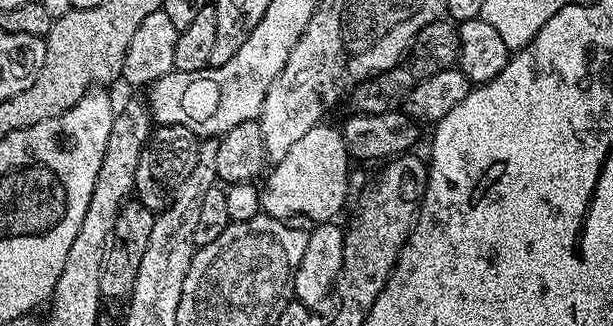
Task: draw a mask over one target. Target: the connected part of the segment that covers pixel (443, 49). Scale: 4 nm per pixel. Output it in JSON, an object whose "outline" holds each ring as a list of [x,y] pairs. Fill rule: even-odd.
{"outline":[[[448,19],[431,21],[429,25],[422,27],[422,31],[418,31],[412,48],[397,65],[374,74],[351,90],[350,102],[352,101],[353,105],[351,108],[357,113],[369,113],[370,115],[397,112],[403,106],[406,95],[410,95],[410,91],[418,87],[422,79],[434,75],[437,71],[453,68],[457,64],[459,50],[460,40],[457,26]]]}

